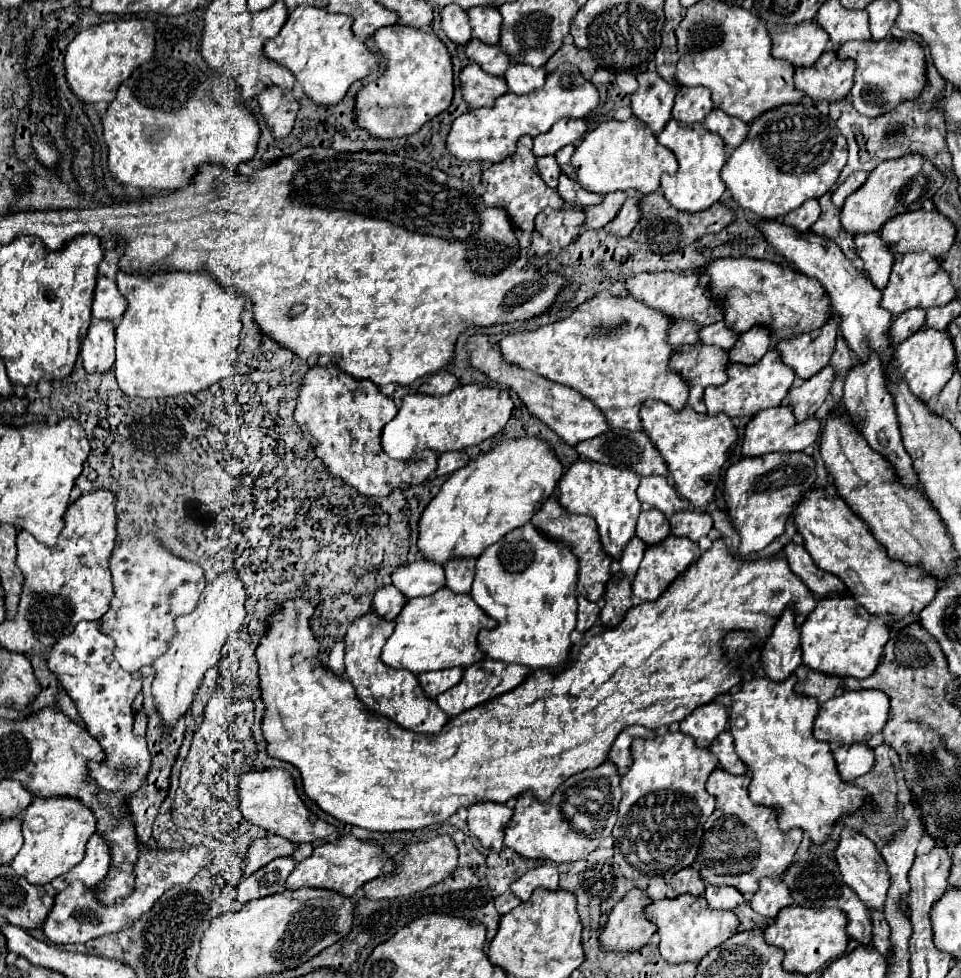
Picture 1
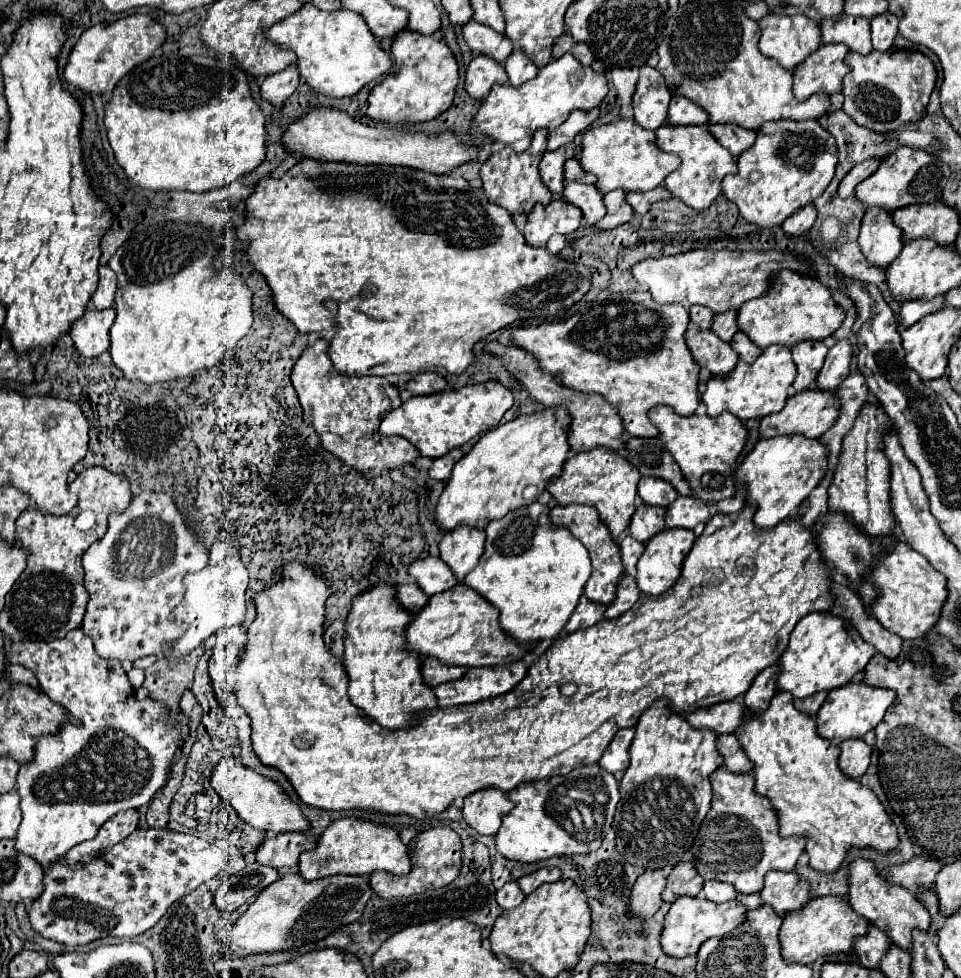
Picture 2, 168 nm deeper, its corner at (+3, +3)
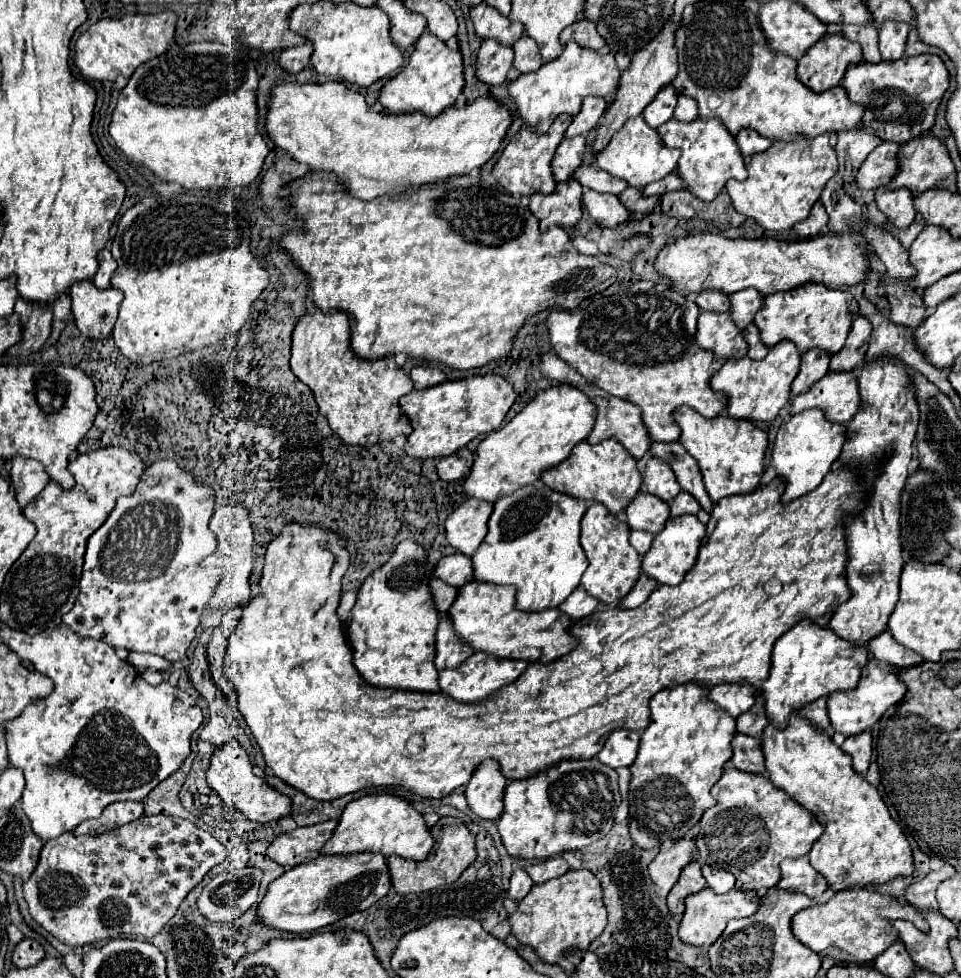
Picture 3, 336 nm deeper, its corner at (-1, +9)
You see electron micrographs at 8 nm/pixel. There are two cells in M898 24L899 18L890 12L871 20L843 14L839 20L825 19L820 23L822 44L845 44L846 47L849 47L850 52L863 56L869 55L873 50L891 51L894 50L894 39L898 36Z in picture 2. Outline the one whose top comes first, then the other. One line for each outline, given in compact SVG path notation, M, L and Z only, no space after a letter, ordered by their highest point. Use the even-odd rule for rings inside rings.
M887 12L870 20L874 51L894 50L894 39L898 36L899 18Z
M843 14L839 20L825 19L820 29L822 44L845 44L850 52L863 56L874 50L868 19Z

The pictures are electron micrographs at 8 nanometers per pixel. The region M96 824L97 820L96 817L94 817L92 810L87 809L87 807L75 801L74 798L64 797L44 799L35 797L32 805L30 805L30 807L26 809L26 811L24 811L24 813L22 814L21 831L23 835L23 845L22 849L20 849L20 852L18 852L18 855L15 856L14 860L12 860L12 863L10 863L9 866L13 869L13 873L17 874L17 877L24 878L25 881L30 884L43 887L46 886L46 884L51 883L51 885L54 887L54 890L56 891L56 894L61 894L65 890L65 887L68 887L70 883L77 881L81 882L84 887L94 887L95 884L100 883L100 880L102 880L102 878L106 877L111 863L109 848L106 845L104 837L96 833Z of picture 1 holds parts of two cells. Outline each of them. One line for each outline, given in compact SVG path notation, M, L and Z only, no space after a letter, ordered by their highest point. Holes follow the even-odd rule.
M38 798L22 814L23 845L9 866L17 877L30 884L46 886L63 876L84 859L88 840L96 833L97 820L92 810L74 798Z
M93 834L87 842L84 859L68 873L51 882L56 894L61 894L70 883L81 882L84 887L94 887L108 874L111 863L110 851L104 837Z

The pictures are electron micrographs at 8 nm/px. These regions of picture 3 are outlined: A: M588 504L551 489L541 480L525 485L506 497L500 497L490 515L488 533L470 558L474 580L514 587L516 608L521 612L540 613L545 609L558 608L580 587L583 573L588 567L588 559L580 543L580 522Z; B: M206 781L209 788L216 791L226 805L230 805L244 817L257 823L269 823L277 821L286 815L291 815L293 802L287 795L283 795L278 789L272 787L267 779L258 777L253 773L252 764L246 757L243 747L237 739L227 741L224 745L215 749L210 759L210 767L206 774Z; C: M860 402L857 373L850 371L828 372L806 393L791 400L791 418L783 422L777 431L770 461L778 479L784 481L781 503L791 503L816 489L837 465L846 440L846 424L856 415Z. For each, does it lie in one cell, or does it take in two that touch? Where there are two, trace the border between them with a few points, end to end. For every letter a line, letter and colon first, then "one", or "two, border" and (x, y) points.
A: one
B: one
C: two, border (791, 416), (805, 409), (819, 408), (829, 421), (845, 424)

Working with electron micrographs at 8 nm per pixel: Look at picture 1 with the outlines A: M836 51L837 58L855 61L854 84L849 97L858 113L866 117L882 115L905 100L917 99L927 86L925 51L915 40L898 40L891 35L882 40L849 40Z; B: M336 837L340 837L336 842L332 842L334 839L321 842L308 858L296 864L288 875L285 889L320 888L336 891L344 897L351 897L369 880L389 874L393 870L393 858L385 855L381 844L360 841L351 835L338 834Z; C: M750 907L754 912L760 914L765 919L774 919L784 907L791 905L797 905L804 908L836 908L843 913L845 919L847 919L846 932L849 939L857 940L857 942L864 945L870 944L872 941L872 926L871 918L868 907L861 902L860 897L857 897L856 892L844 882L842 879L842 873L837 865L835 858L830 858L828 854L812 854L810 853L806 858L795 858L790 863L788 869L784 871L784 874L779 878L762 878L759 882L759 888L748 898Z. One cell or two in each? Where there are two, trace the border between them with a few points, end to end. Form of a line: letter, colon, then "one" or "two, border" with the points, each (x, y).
A: one
B: one
C: two, border (781, 877), (781, 880), (788, 889), (793, 904)

